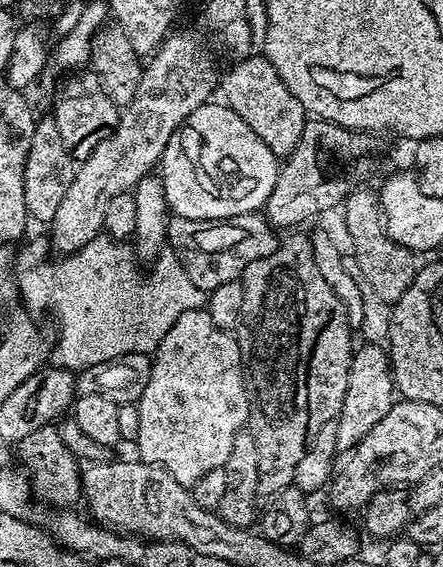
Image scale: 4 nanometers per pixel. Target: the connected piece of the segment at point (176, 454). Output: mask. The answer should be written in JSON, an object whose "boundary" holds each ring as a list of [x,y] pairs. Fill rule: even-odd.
{"boundary":[[[207,308],[191,309],[186,311],[186,315],[178,315],[174,327],[170,327],[170,331],[166,331],[166,335],[160,340],[159,347],[154,350],[150,379],[138,402],[138,439],[134,442],[134,449],[140,452],[137,453],[139,460],[145,461],[147,465],[162,467],[167,473],[174,475],[174,479],[178,479],[178,483],[191,487],[198,479],[202,479],[202,475],[206,475],[206,471],[223,469],[226,459],[230,457],[230,447],[234,439],[247,424],[248,392],[244,386],[244,365],[240,361],[239,341],[229,330],[220,329],[218,323],[214,323],[214,319],[210,319]]]}

